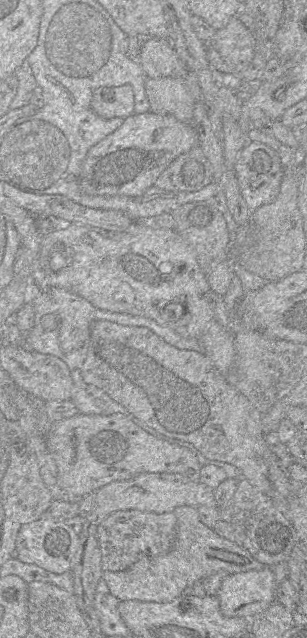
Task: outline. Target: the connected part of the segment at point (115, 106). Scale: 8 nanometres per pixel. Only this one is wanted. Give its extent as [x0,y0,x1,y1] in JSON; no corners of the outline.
[91,85,134,119]

